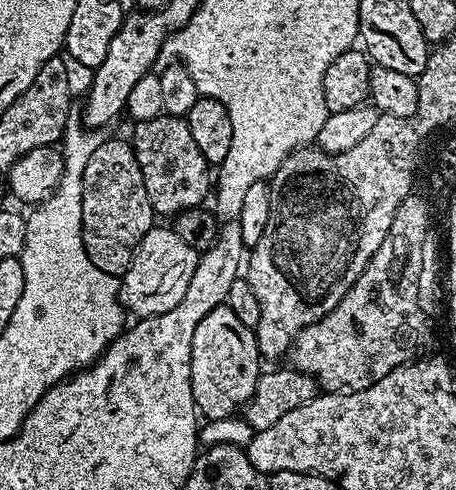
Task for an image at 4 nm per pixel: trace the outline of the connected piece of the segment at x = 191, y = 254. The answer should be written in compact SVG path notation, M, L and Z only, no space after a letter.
M155 225L135 249L128 269L120 277L120 298L123 308L134 317L163 315L168 309L176 309L188 293L188 281L196 273L199 252L192 249L181 237L176 237L173 226Z

